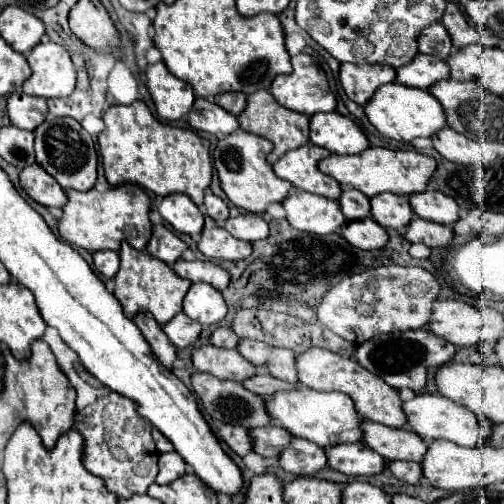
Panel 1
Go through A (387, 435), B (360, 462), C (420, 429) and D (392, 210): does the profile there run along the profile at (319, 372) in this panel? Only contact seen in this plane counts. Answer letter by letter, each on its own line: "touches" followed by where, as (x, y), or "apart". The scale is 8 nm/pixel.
A: touches (382, 424)
B: apart
C: touches (404, 414)
D: apart

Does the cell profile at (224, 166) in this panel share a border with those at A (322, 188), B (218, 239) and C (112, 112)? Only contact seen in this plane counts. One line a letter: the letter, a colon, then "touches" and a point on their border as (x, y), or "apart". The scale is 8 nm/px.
A: touches (281, 177)
B: apart
C: touches (211, 160)

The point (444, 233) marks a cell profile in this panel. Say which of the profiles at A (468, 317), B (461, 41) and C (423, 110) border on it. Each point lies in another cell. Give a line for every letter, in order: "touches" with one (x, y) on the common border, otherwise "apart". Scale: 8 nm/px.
A: apart
B: apart
C: apart

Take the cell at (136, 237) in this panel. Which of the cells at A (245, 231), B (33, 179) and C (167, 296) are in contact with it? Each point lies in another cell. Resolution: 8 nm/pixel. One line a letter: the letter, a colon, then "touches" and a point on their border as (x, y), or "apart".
A: apart
B: touches (66, 199)
C: touches (130, 245)

